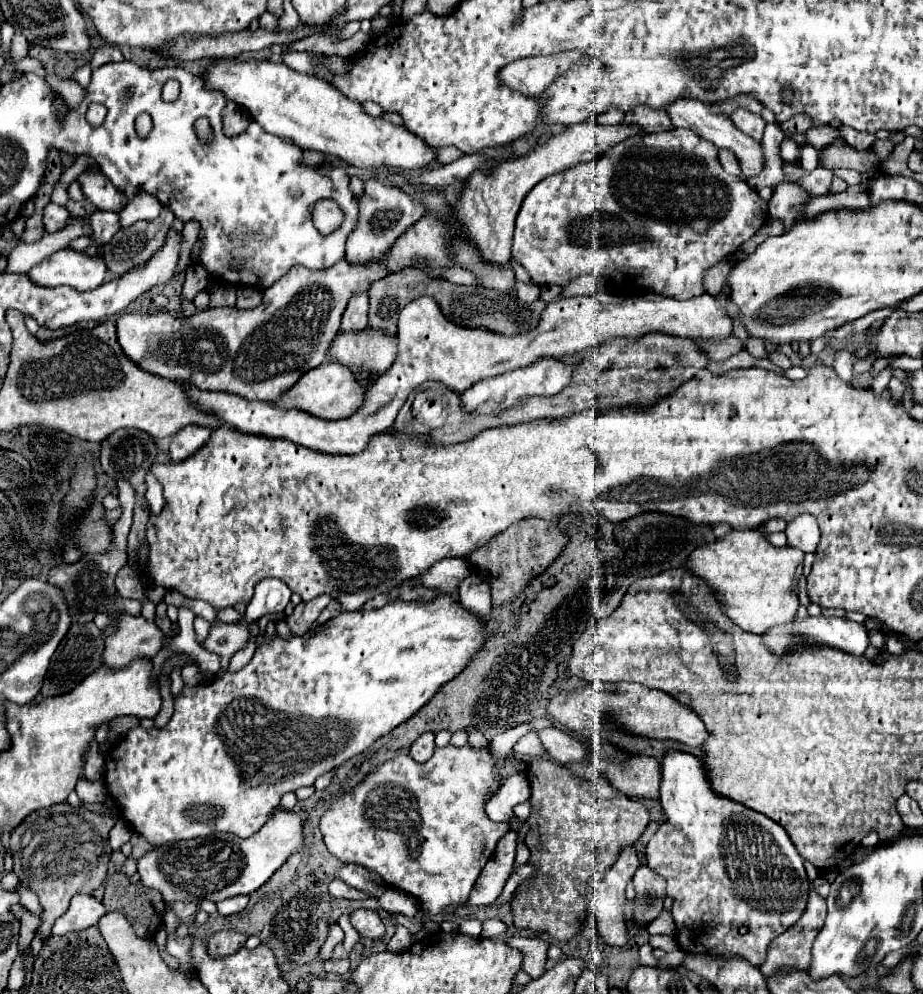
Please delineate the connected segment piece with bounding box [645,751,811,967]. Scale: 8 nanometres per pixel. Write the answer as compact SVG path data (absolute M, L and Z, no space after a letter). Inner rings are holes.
M669 751L665 755L665 761L663 761L663 767L661 767L661 807L663 807L663 815L665 815L665 821L663 821L663 827L659 827L659 831L651 837L651 841L647 843L647 849L645 849L645 855L649 859L649 867L651 871L659 873L665 881L667 881L667 895L675 901L673 907L671 907L671 915L673 915L673 921L675 925L679 927L679 931L693 931L695 935L675 935L679 947L687 953L707 953L707 955L717 955L717 957L723 957L723 959L731 959L731 957L741 957L741 959L747 959L751 965L755 967L761 967L763 965L763 959L767 957L767 951L773 943L775 937L779 937L783 931L787 931L787 927L793 927L805 907L807 907L807 895L809 895L809 885L811 881L807 879L807 873L805 873L805 861L803 857L797 853L795 845L791 843L787 831L783 831L783 827L775 821L771 821L769 817L757 813L757 811L749 811L747 807L743 807L741 803L733 803L731 799L725 799L725 797L719 797L717 793L711 791L711 785L707 781L707 771L703 767L703 759L699 757L693 757L689 753L681 753L681 751ZM741 925L747 925L749 931L745 935L739 933L739 927ZM693 937L705 937L705 945L697 945L693 941Z

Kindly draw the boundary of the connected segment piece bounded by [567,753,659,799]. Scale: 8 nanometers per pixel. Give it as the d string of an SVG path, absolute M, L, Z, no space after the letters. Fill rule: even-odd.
M591 755L585 763L569 763L571 775L595 777L605 775L611 787L627 797L659 797L659 765L653 757L631 755L629 761L607 761L599 755Z

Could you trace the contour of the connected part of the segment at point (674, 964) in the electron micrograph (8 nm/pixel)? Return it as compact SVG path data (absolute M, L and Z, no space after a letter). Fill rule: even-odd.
M677 949L677 951L671 951L671 953L665 953L661 959L659 959L659 969L677 969L683 965L683 959L685 955Z

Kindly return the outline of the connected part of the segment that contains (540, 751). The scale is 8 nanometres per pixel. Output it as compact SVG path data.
M533 731L527 733L527 735L523 735L523 737L515 743L513 751L515 751L517 755L521 755L521 757L541 757L541 755L545 755L545 749L541 747L539 737L537 737Z

